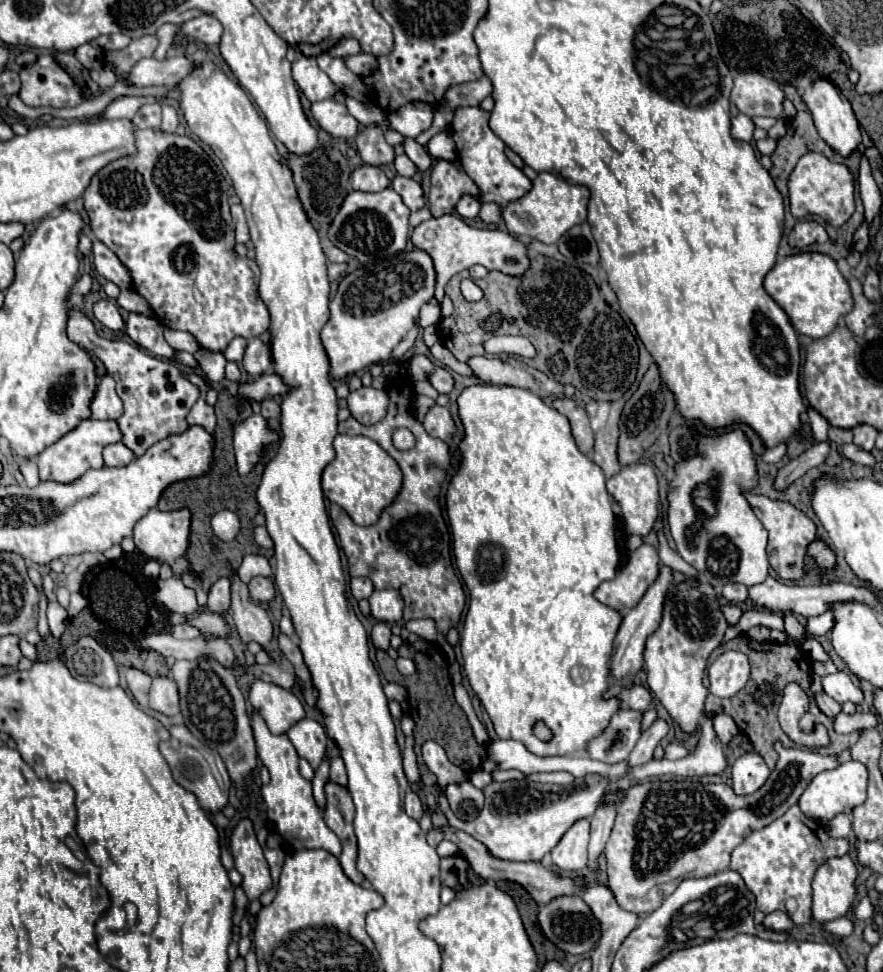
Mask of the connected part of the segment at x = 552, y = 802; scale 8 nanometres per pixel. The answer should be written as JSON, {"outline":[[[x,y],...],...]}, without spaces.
{"outline":[[[428,740],[422,744],[422,758],[426,766],[436,774],[440,795],[438,804],[444,812],[448,824],[468,832],[472,838],[482,842],[488,852],[494,858],[508,860],[508,862],[522,862],[522,860],[544,860],[550,850],[558,844],[558,840],[564,836],[564,832],[580,818],[590,818],[598,806],[600,800],[616,800],[616,794],[604,796],[604,786],[610,782],[608,778],[602,776],[584,776],[576,778],[574,784],[568,786],[558,786],[558,784],[540,784],[540,782],[530,782],[530,780],[508,780],[508,782],[492,782],[488,784],[484,792],[484,808],[480,810],[478,818],[472,822],[460,822],[452,810],[450,810],[446,794],[448,784],[462,784],[466,782],[466,774],[454,766],[448,758],[442,746],[436,742]]]}

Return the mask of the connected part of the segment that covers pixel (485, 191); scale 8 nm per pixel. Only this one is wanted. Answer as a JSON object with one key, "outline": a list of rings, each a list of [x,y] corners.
{"outline":[[[464,106],[464,108],[456,108],[454,110],[454,118],[450,124],[450,136],[456,144],[458,150],[458,160],[464,168],[464,172],[476,182],[478,186],[478,202],[486,204],[486,202],[494,202],[500,208],[504,208],[506,204],[522,198],[524,194],[530,192],[532,182],[526,178],[526,174],[516,168],[504,154],[504,142],[490,130],[488,126],[490,120],[490,112],[482,110],[480,106]]]}

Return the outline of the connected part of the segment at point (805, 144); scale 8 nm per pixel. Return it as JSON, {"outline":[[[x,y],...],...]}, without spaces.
{"outline":[[[798,112],[796,118],[790,120],[788,124],[788,134],[784,138],[778,140],[778,146],[772,154],[772,170],[770,176],[776,182],[776,188],[782,192],[782,196],[786,198],[788,204],[788,176],[794,170],[796,162],[800,160],[800,156],[804,156],[806,152],[820,152],[824,154],[828,160],[832,162],[842,162],[846,164],[854,174],[858,174],[858,166],[860,166],[860,150],[854,150],[850,156],[840,156],[836,150],[832,150],[828,144],[824,144],[824,140],[818,136],[812,116],[808,112]]]}

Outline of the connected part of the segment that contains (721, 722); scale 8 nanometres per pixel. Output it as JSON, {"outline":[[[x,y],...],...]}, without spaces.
{"outline":[[[716,714],[716,716],[714,716],[714,730],[716,730],[720,742],[722,742],[726,748],[730,748],[732,738],[738,734],[738,728],[736,728],[732,716],[728,716],[728,714]]]}

